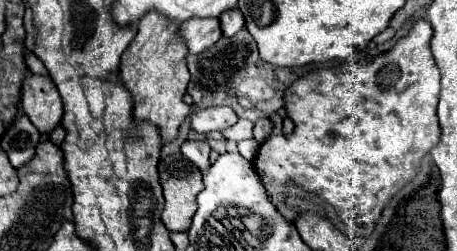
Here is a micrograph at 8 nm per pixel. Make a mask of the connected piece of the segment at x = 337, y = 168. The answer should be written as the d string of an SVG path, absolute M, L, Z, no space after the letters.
M419 19L413 23L411 31L401 37L387 53L379 55L372 59L362 59L357 62L344 62L343 65L337 65L337 67L323 67L323 69L315 69L315 71L309 71L307 75L299 77L297 81L293 81L285 93L283 93L283 107L287 111L287 117L295 123L295 131L291 135L285 135L285 137L269 137L257 151L257 157L253 161L253 167L257 169L257 173L261 175L261 181L265 185L275 185L275 187L281 187L289 181L301 185L303 189L311 191L311 193L317 193L319 197L323 197L327 203L331 203L339 217L343 219L343 223L347 225L347 229L353 233L353 235L371 235L373 229L375 229L375 223L377 219L381 217L381 211L383 207L393 199L393 195L403 187L407 185L419 171L419 163L421 163L421 157L427 155L431 151L431 147L437 145L439 141L439 121L437 121L437 99L439 99L439 79L441 79L441 73L439 73L439 67L431 55L431 47L429 47L429 41L431 41L431 35L433 35L433 29L431 25L425 21L425 19Z

